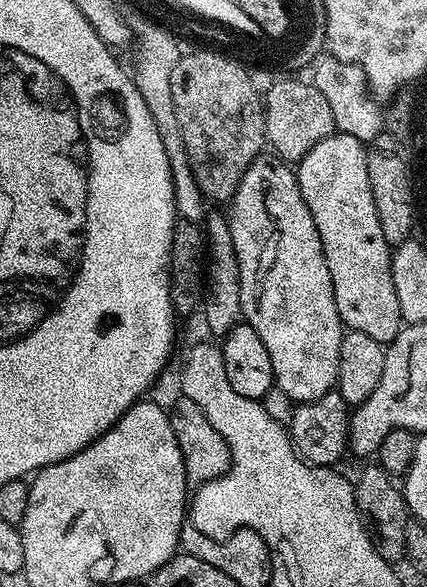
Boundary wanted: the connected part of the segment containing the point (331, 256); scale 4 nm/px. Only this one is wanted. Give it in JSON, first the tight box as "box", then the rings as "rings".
{"box":[295,134,402,344],"rings":[[[331,134],[300,158],[295,171],[302,200],[306,200],[322,240],[341,323],[348,330],[366,332],[374,340],[391,344],[400,335],[402,319],[398,292],[394,292],[393,251],[378,224],[365,143],[349,134]]]}

